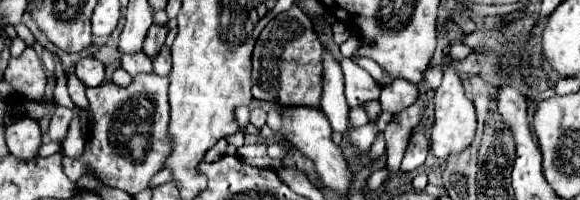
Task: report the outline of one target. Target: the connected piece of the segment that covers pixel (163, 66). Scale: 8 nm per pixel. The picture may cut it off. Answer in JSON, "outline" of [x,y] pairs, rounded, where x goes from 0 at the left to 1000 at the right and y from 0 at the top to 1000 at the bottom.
{"outline":[[[279,240],[272,290],[266,300],[266,360],[272,380],[290,380],[293,370],[293,340],[297,340],[297,310],[293,310],[293,240]]]}

